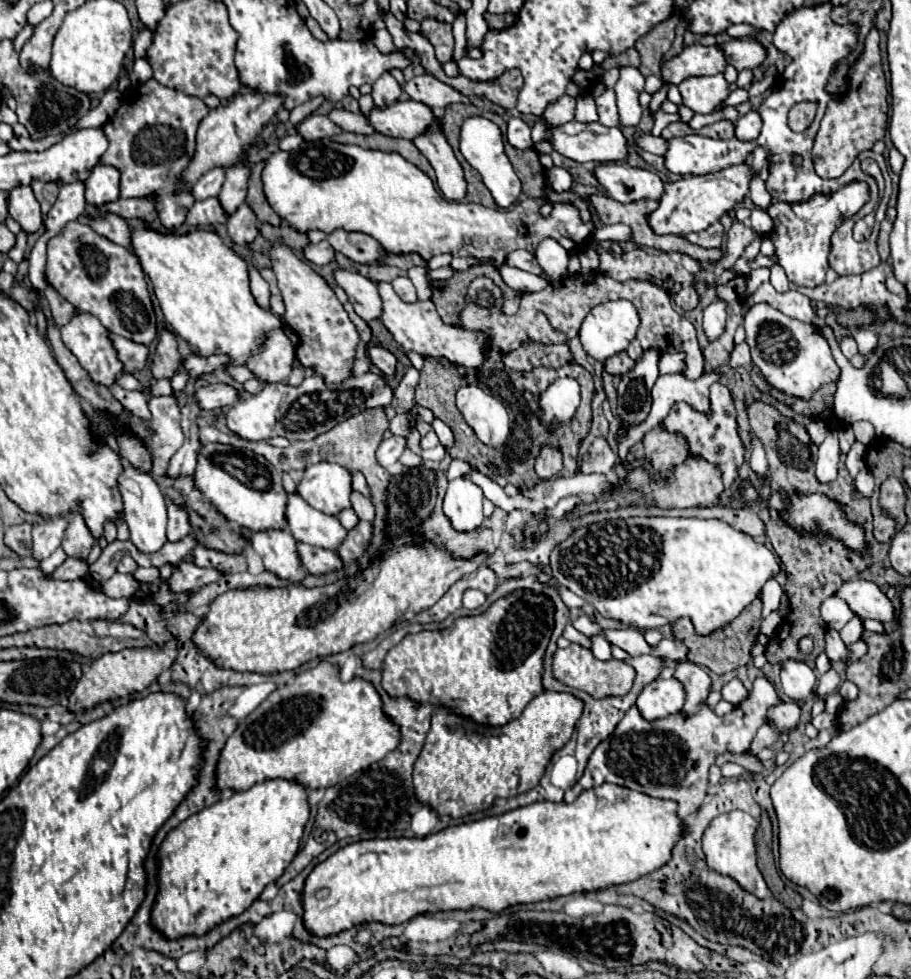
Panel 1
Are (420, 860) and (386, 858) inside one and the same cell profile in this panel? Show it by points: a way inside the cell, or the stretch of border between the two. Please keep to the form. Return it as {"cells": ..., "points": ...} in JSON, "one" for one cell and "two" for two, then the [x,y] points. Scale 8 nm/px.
{"cells":"one","points":[[403,865]]}

